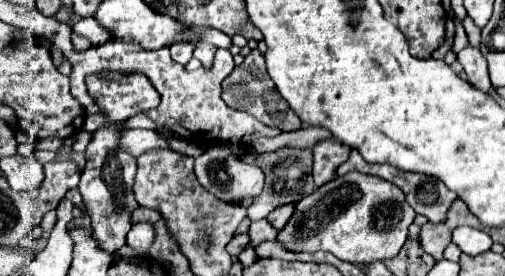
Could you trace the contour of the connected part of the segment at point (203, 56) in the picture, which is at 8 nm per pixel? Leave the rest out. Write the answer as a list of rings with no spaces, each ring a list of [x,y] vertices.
[[[201,43],[201,45],[197,45],[197,47],[195,47],[195,51],[193,51],[193,57],[201,61],[203,69],[209,69],[209,67],[213,65],[215,51],[217,51],[217,49],[215,49],[211,43]]]

